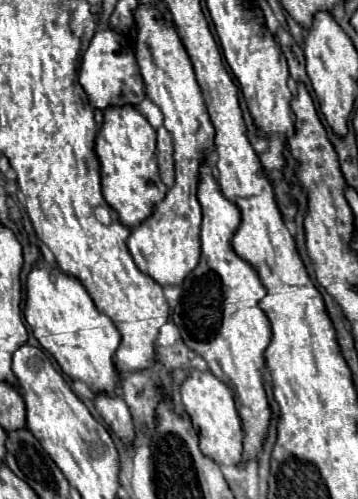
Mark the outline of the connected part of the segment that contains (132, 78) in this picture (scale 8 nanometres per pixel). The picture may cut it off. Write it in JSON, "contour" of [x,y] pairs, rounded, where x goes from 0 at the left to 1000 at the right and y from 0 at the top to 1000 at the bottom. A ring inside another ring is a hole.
{"contour":[[[293,54],[265,66],[249,98],[232,106],[226,138],[221,138],[221,170],[243,186],[243,198],[260,218],[293,222],[299,214],[383,214],[405,198],[399,154],[388,146],[388,130],[366,102],[355,98],[355,82],[316,58]]]}

